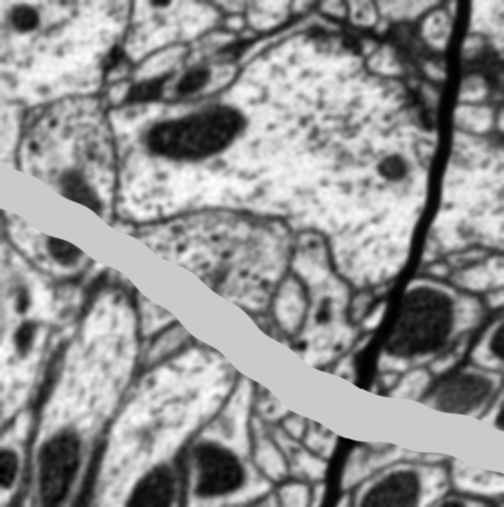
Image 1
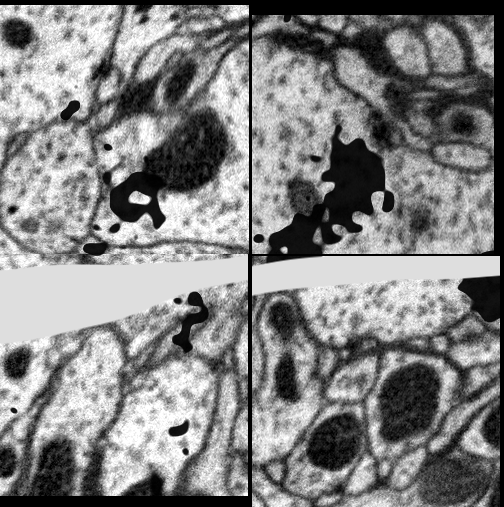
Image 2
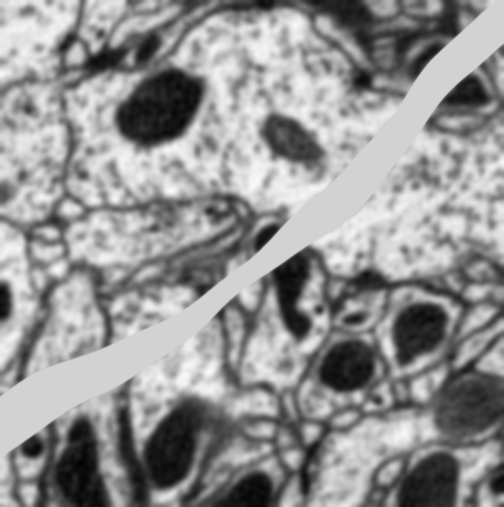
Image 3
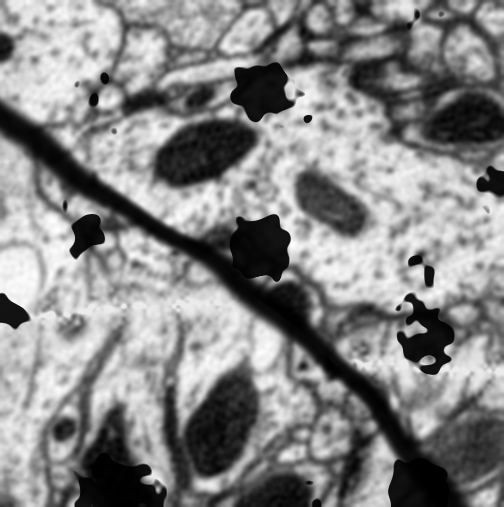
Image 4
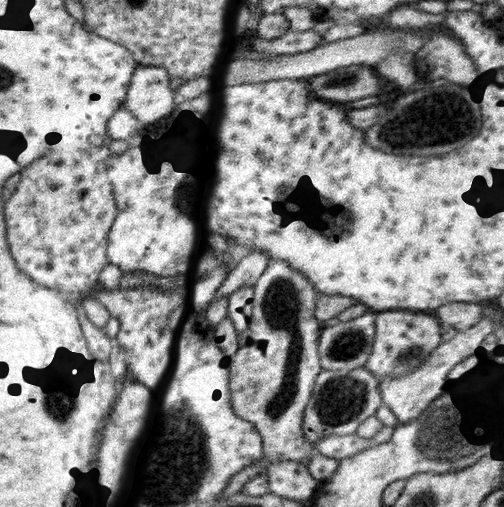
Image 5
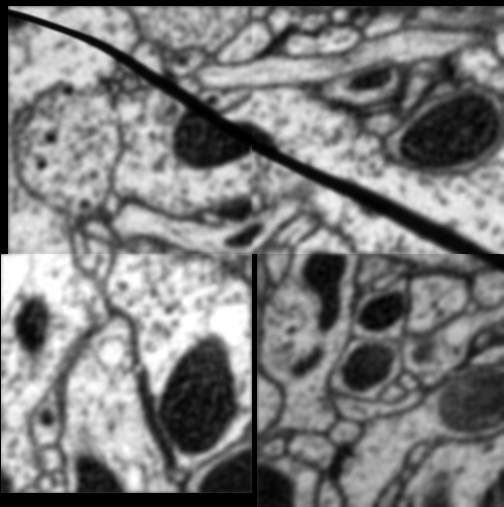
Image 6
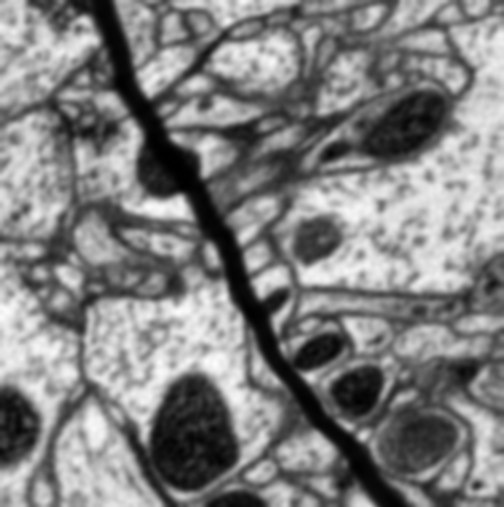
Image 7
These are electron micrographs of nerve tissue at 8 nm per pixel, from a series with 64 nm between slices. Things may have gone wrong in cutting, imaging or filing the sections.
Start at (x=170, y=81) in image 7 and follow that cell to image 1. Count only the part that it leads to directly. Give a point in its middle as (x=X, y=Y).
(x=270, y=4)

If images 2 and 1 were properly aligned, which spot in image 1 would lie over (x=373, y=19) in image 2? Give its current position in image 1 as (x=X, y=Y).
(x=405, y=5)

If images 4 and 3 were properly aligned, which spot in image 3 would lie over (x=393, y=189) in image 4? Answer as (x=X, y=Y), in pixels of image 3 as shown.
(x=363, y=134)

